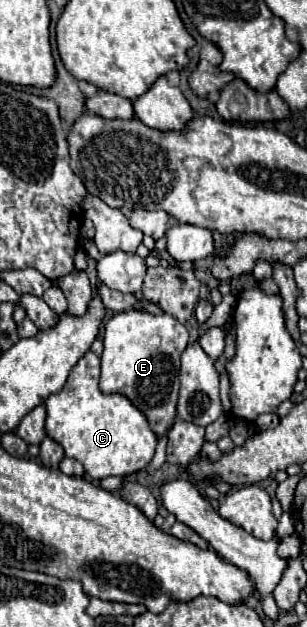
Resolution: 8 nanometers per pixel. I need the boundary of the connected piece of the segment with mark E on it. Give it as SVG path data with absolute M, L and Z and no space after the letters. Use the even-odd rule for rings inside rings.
M142 310L118 312L104 324L104 352L100 356L100 392L124 394L148 420L152 432L162 438L176 422L178 404L178 372L180 356L188 344L188 330L170 314L148 314ZM150 338L160 338L158 346L150 344Z

